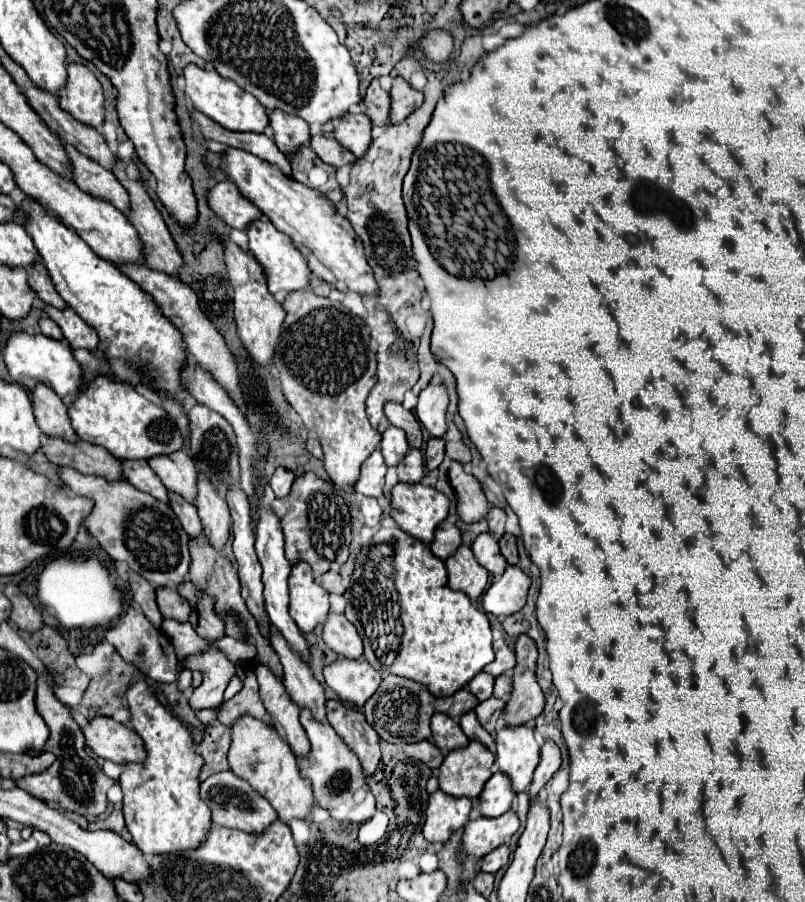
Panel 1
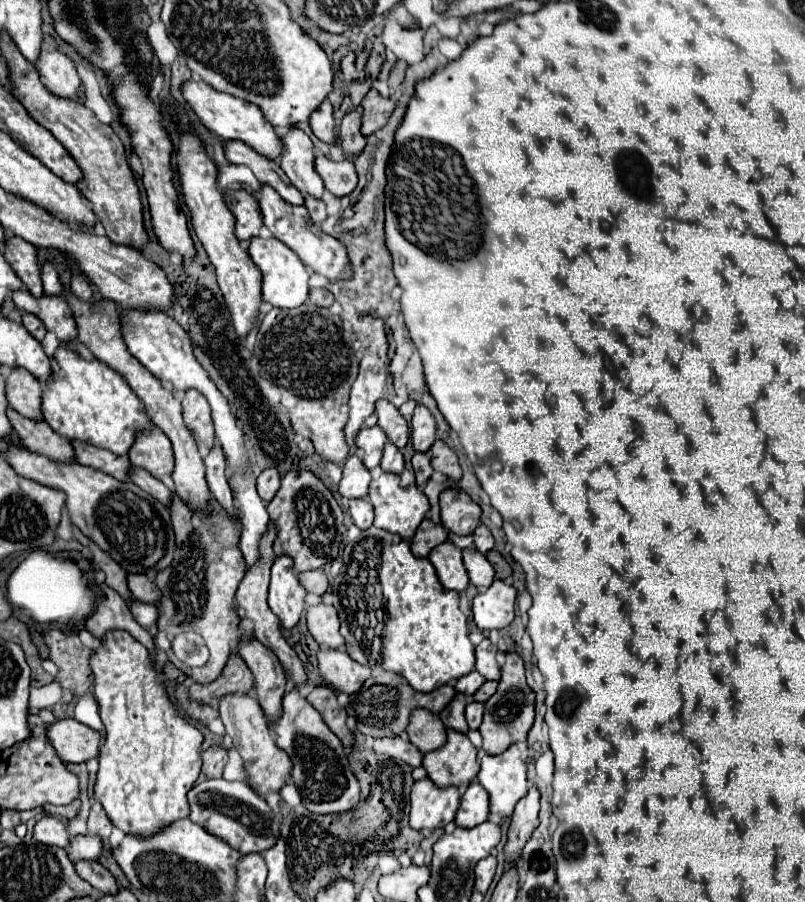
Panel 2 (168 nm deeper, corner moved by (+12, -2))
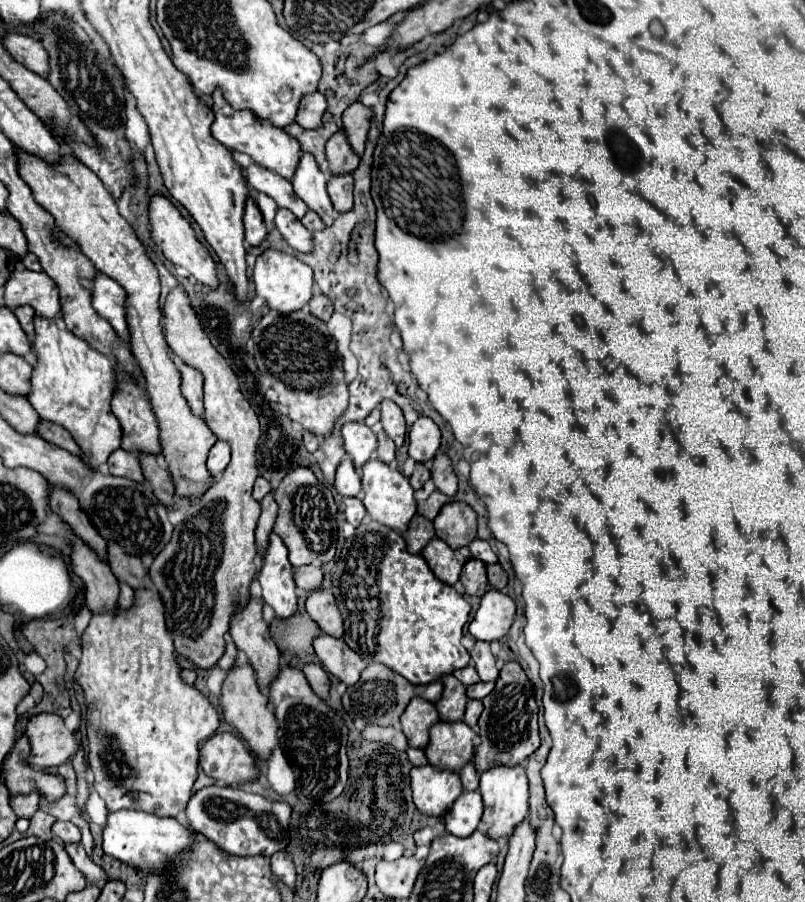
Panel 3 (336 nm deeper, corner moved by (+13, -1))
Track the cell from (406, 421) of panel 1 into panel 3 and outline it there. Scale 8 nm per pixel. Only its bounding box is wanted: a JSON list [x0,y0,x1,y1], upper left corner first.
[380,400,406,448]

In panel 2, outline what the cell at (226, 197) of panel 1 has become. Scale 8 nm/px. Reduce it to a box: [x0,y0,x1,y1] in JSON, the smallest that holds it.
[225,189,263,241]

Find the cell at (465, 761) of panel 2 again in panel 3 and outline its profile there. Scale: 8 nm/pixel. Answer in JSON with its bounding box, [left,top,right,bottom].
[426,722,476,772]

